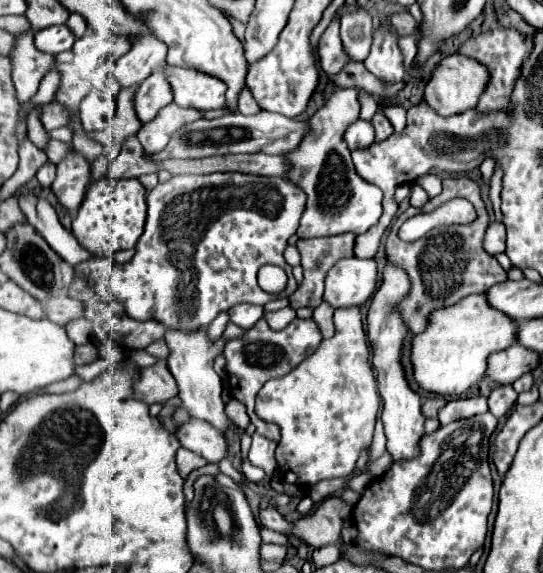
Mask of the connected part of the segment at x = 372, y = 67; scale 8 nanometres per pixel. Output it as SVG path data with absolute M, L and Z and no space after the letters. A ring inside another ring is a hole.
M385 16L385 22L381 22L379 28L375 30L371 52L363 64L369 72L373 72L387 84L395 84L405 78L399 34L395 32L395 28L391 28L391 22L387 20L387 16Z

